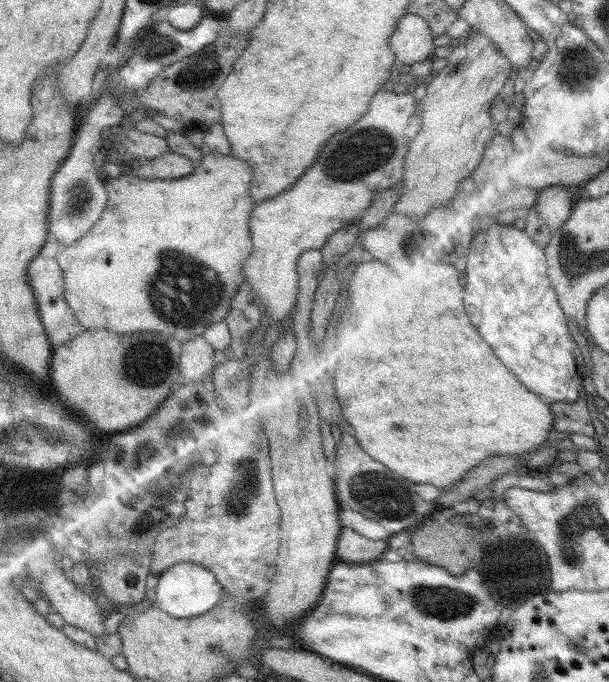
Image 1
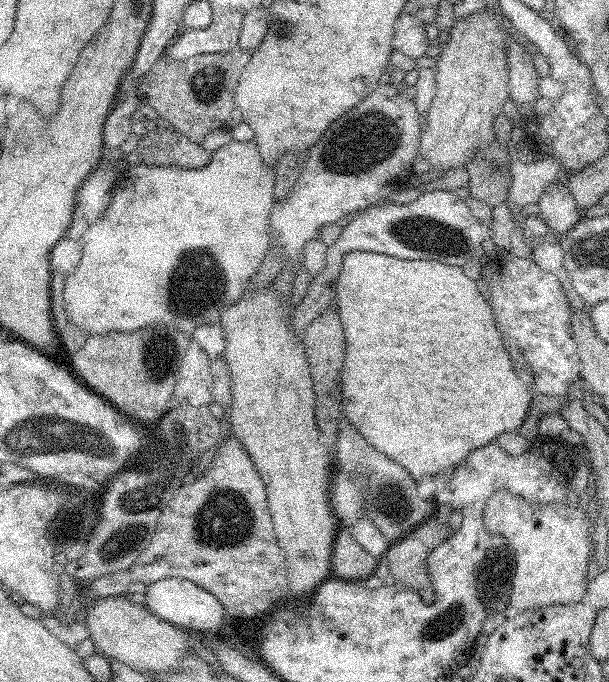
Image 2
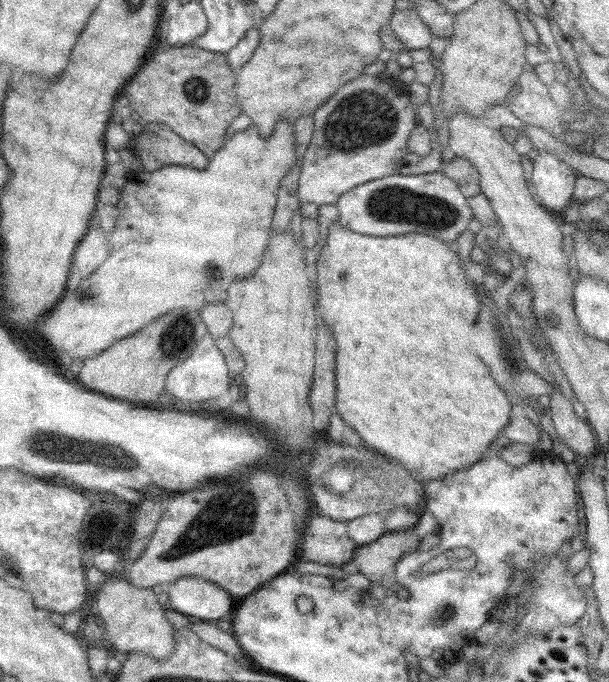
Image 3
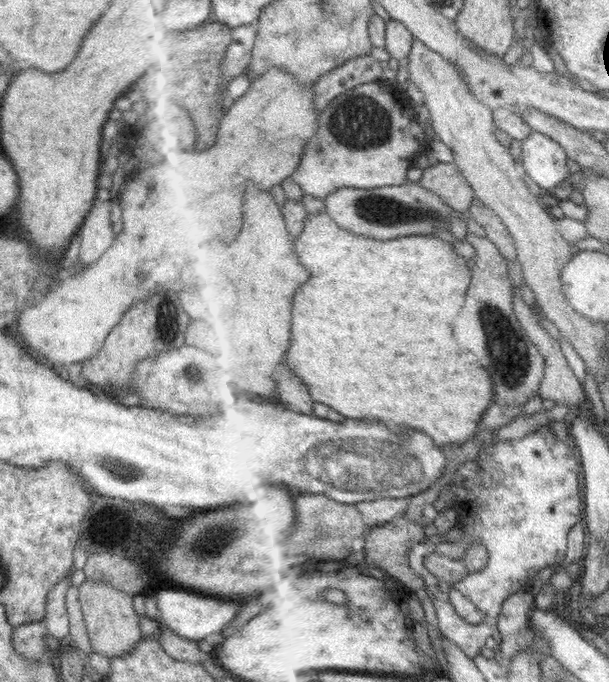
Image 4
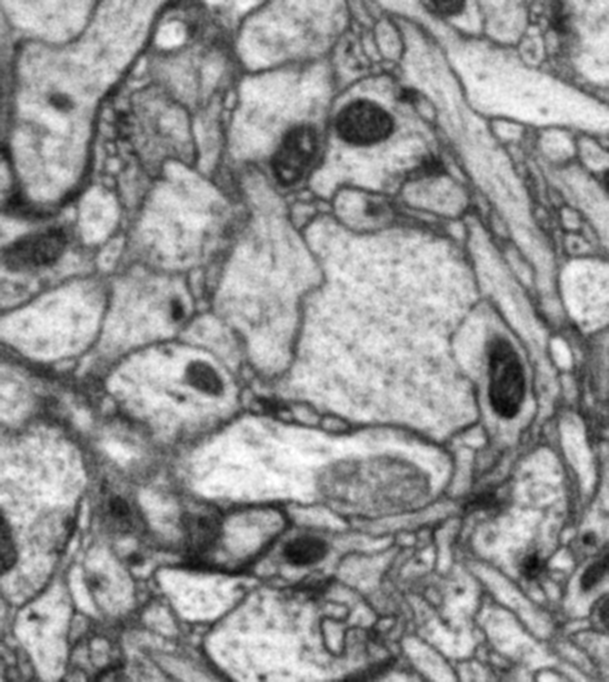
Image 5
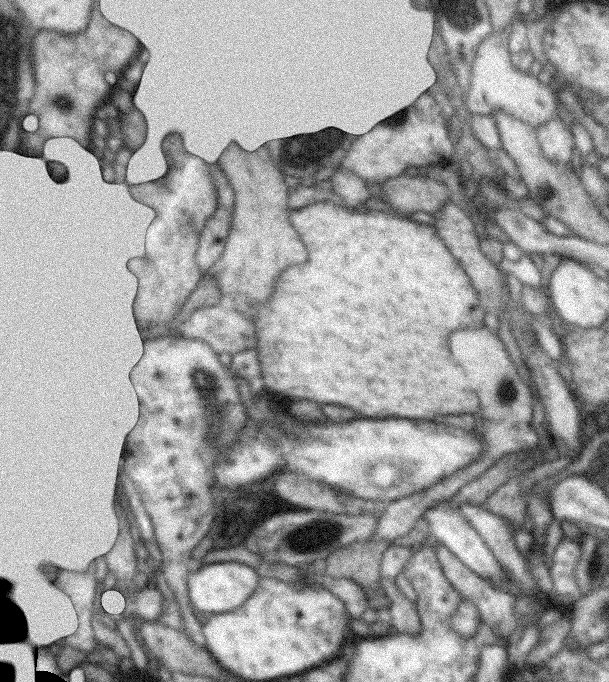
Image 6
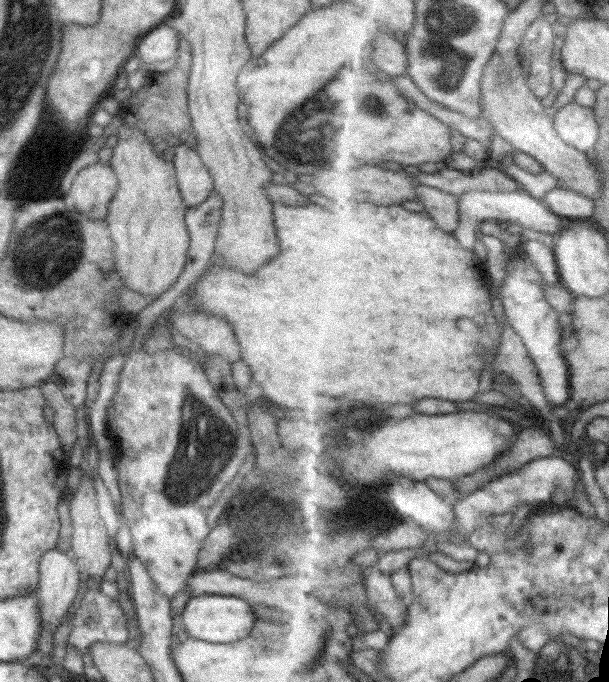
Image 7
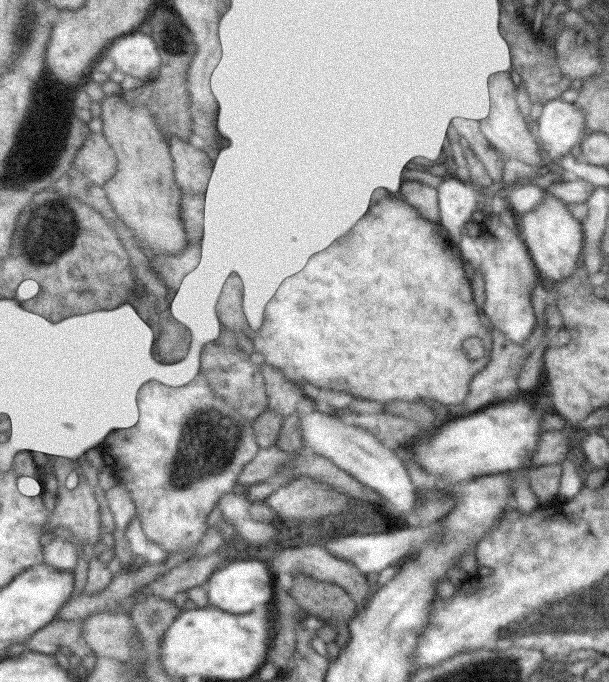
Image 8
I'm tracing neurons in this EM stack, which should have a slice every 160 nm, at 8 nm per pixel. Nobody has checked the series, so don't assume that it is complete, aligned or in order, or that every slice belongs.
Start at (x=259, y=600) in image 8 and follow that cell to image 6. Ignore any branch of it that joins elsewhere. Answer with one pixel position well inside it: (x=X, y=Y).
(x=220, y=588)

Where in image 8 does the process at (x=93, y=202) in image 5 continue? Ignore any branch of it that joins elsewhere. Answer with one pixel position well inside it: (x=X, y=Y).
(x=94, y=157)

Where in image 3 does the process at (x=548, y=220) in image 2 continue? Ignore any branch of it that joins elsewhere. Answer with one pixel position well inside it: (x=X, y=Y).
(x=554, y=179)

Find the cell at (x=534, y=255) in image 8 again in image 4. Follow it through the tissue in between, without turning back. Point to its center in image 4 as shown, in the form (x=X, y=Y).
(x=597, y=287)

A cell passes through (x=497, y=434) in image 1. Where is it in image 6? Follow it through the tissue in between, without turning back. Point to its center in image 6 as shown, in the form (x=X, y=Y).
(x=361, y=327)

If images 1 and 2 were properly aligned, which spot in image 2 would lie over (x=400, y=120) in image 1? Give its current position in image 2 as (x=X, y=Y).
(x=401, y=115)

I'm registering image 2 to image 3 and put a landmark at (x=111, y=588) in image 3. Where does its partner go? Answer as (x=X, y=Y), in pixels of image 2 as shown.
(x=89, y=579)

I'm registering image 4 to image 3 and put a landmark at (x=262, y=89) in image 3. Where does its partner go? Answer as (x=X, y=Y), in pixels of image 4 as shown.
(x=273, y=72)

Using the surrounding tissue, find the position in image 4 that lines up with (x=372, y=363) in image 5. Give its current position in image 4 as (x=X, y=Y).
(x=358, y=351)

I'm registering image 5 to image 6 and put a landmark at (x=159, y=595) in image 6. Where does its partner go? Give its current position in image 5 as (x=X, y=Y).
(x=143, y=606)

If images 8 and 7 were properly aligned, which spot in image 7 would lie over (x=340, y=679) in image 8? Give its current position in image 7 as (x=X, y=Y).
(x=347, y=681)

